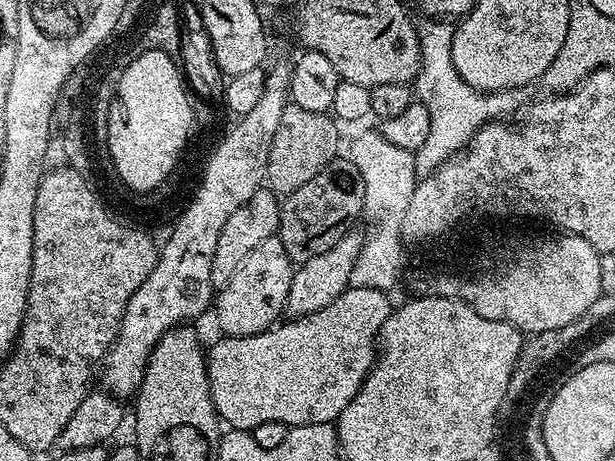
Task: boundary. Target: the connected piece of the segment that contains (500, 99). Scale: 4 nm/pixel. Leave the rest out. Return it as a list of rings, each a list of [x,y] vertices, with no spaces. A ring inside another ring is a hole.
[[[426,22],[418,28],[418,41],[422,43],[422,65],[418,79],[413,81],[412,88],[416,93],[417,103],[428,110],[430,125],[428,139],[420,150],[414,153],[414,165],[419,177],[435,172],[450,156],[461,152],[467,142],[481,130],[485,124],[502,122],[518,108],[517,91],[477,92],[456,70],[452,62],[452,38],[455,25],[450,22]]]

